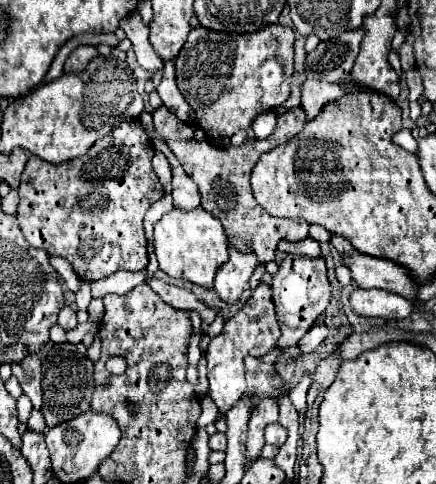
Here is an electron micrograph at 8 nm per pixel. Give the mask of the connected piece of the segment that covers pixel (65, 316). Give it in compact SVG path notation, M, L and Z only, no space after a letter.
M64 306L64 308L60 308L58 324L60 324L64 330L68 330L68 328L74 328L74 326L76 326L76 312L74 312L70 306Z

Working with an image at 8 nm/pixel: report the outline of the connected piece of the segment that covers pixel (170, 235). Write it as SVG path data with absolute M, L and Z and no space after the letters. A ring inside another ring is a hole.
M172 208L154 226L154 252L160 268L172 278L184 278L200 286L212 286L218 266L228 260L228 238L218 218L204 208Z

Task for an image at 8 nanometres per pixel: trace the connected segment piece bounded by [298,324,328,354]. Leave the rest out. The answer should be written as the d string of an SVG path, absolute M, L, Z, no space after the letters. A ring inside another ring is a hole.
M314 324L306 334L304 334L304 340L300 340L298 348L302 354L310 354L324 338L328 336L328 328L324 324Z

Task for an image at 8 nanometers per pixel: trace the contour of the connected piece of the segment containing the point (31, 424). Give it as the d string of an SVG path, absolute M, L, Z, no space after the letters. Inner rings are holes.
M33 409L27 422L29 430L36 432L42 432L43 434L47 431L47 426L41 411Z

